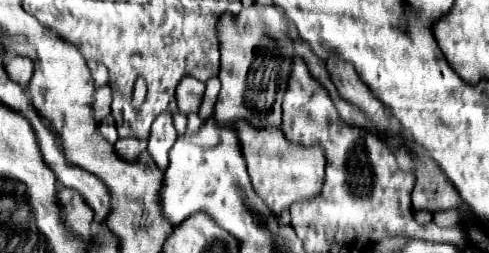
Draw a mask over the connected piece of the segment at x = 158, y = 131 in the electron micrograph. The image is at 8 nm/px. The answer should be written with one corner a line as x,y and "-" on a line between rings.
160,115
152,123
150,137
148,137
148,153
156,161
158,169
164,171
168,167
168,151
172,149
172,143
176,143
176,139
178,139
178,133
174,129
172,115

